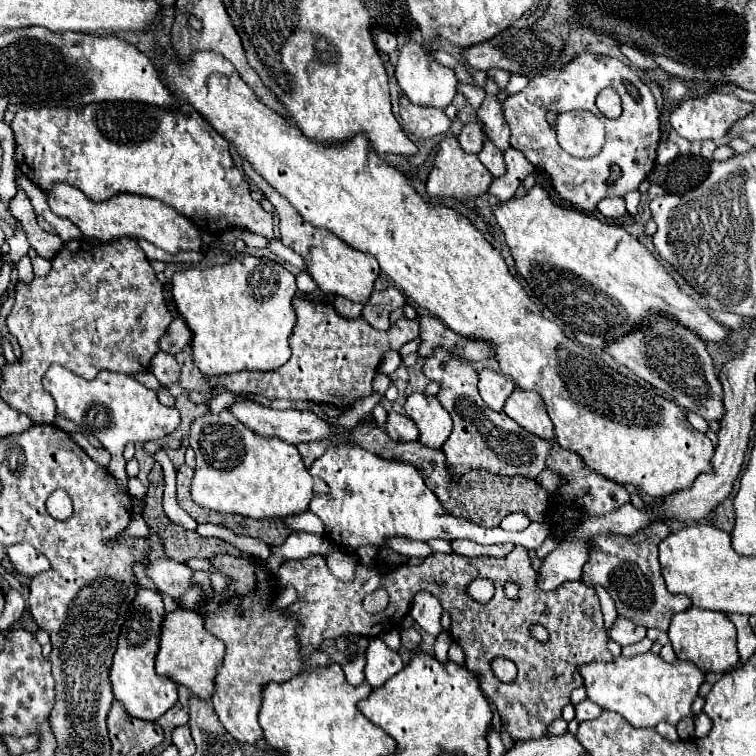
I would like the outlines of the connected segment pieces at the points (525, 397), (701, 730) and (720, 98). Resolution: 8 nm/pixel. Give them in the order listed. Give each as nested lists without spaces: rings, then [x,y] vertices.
[[[514,389],[514,393],[508,397],[504,405],[504,413],[514,419],[520,427],[526,431],[542,437],[542,439],[552,439],[554,437],[554,427],[546,411],[544,399],[536,393],[528,393],[522,389]]]
[[[700,713],[698,717],[694,717],[694,725],[696,725],[696,737],[706,737],[712,729],[712,721],[708,719],[706,713]]]
[[[710,93],[706,97],[698,99],[686,99],[682,101],[670,115],[670,125],[678,135],[682,135],[688,141],[702,141],[702,139],[720,139],[726,135],[726,131],[732,127],[734,121],[742,119],[748,111],[752,111],[752,103],[744,103],[736,99],[734,95],[722,95],[722,93]]]

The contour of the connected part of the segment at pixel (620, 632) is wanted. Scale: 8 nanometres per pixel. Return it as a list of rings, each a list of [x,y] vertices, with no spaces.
[[[618,617],[618,619],[614,621],[614,627],[610,629],[608,635],[610,635],[618,645],[626,647],[626,645],[632,645],[632,643],[642,641],[642,639],[646,637],[646,627],[634,625],[632,621]]]

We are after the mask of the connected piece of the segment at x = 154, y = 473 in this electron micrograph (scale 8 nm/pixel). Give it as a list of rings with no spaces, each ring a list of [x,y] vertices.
[[[156,463],[156,467],[148,473],[148,481],[150,481],[150,485],[148,485],[148,493],[146,493],[146,497],[144,497],[144,511],[142,511],[142,515],[144,515],[146,523],[148,523],[148,527],[160,537],[162,547],[164,547],[168,559],[178,561],[178,563],[186,563],[188,559],[194,559],[194,557],[196,557],[196,559],[210,559],[210,557],[214,557],[214,555],[218,555],[218,553],[230,553],[230,555],[242,557],[242,559],[246,559],[246,561],[252,561],[252,559],[254,559],[252,555],[236,549],[232,543],[228,543],[228,541],[224,541],[224,539],[218,539],[218,537],[200,537],[200,535],[196,535],[196,533],[188,533],[186,529],[174,525],[174,523],[166,517],[166,513],[164,513],[164,509],[162,509],[164,473],[162,473],[162,467],[160,467],[158,463]]]

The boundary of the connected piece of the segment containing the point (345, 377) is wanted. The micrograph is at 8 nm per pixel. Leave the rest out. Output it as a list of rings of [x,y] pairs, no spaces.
[[[294,297],[292,307],[298,323],[290,335],[292,357],[276,371],[242,371],[232,375],[206,377],[210,387],[222,387],[234,395],[260,395],[266,399],[290,399],[326,403],[338,409],[348,409],[356,399],[372,393],[372,379],[388,349],[400,349],[404,343],[418,337],[418,323],[400,319],[388,333],[372,329],[362,317],[344,319],[332,305],[312,303],[302,297]]]

